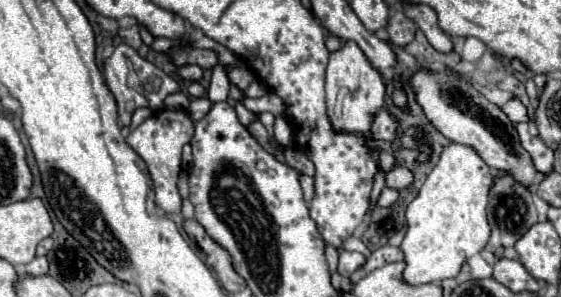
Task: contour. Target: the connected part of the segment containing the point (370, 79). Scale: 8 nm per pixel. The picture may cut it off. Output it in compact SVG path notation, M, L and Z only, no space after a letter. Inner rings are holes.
M344 41L344 45L330 55L330 63L326 69L326 105L332 127L336 131L368 133L372 115L384 105L384 95L386 83L382 73L372 67L364 51L354 41Z

